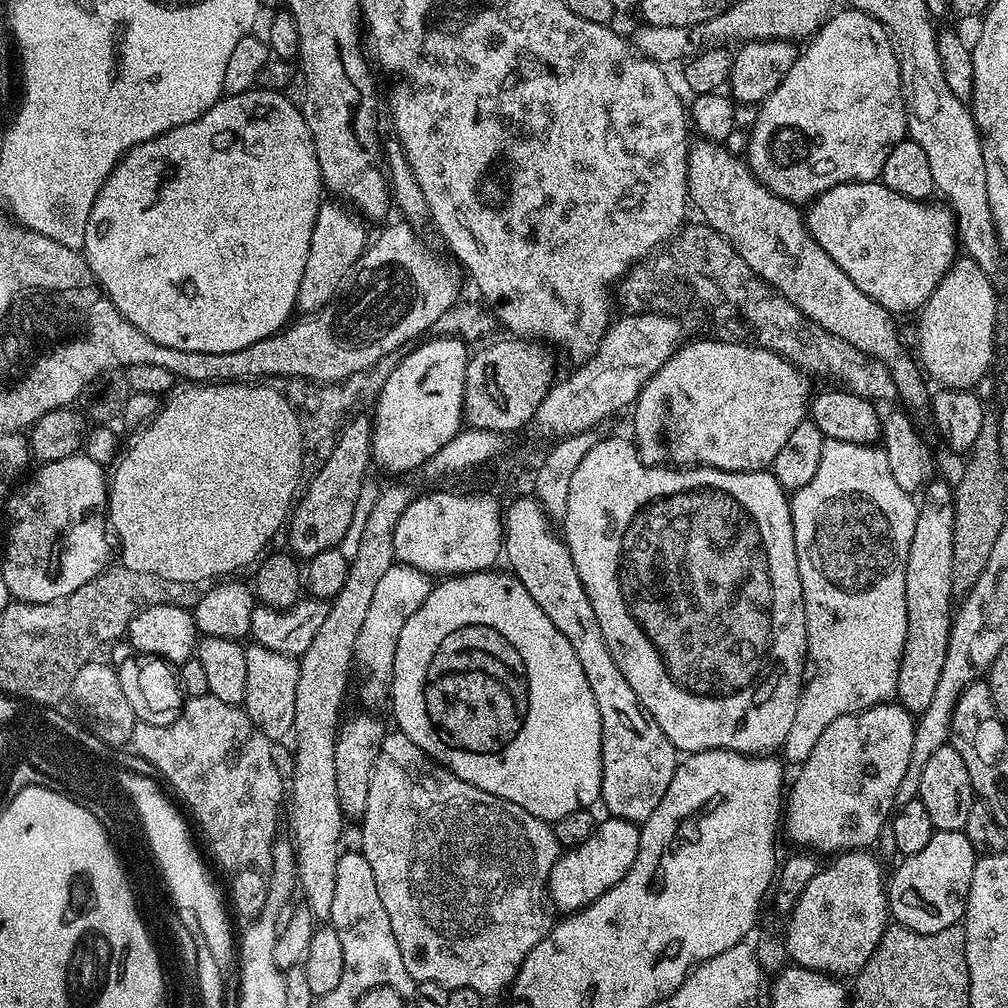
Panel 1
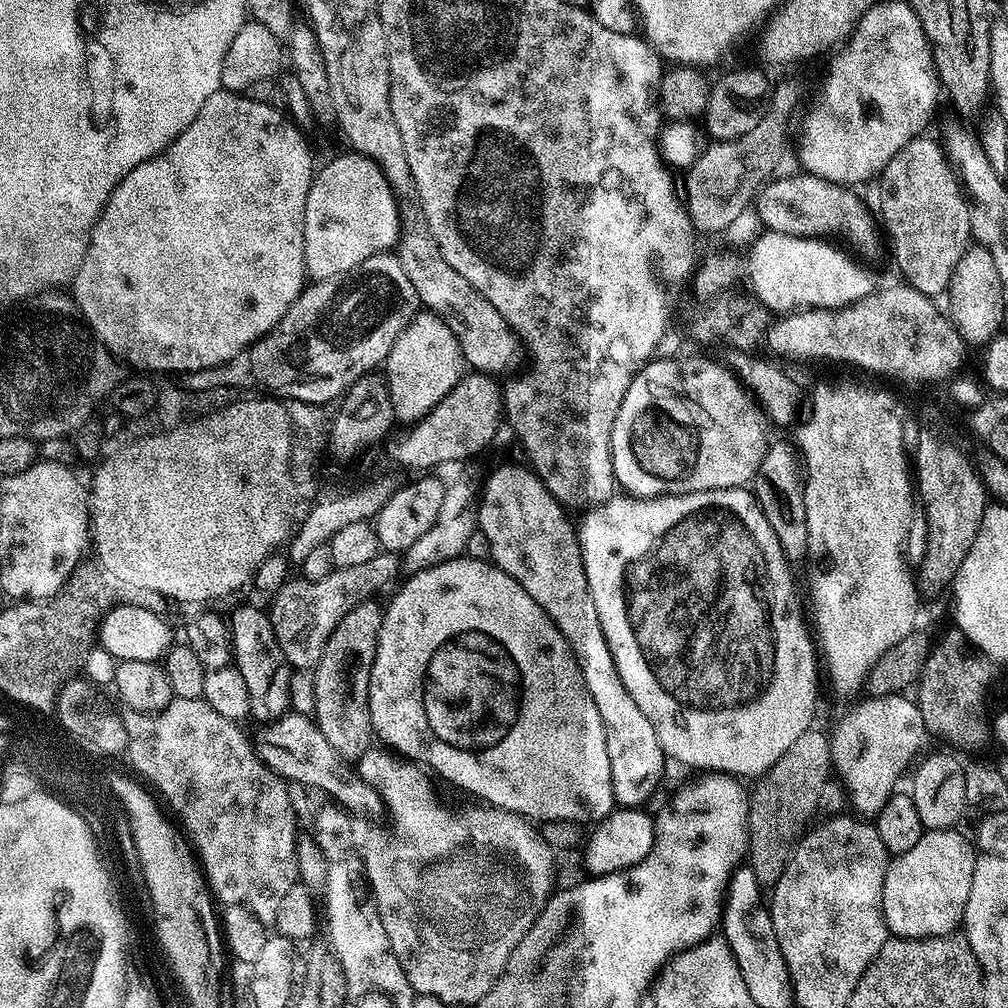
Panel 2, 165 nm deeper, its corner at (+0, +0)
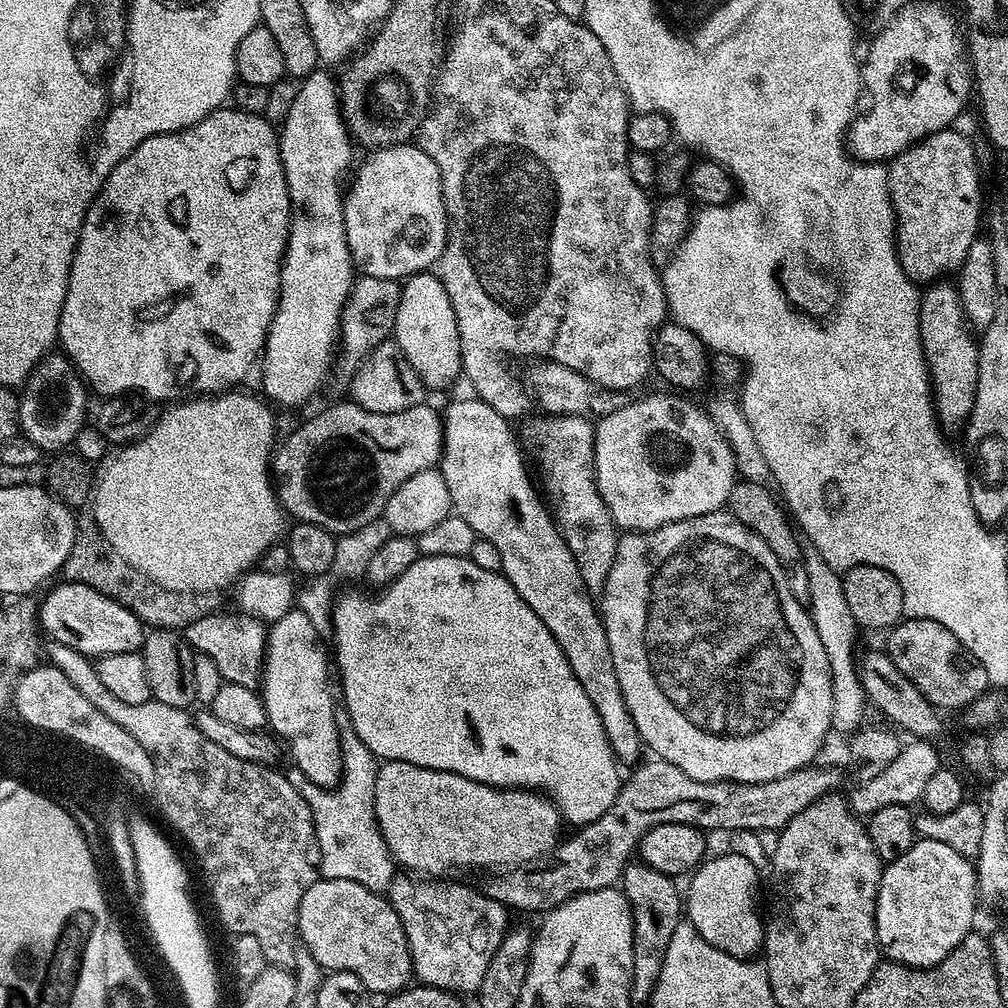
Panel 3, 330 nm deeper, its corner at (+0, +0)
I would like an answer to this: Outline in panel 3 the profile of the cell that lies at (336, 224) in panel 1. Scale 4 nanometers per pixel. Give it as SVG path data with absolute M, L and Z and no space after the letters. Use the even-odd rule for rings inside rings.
M397 142L367 153L364 165L355 169L356 177L346 188L344 198L344 225L350 246L352 263L360 276L403 281L419 272L429 271L439 261L448 245L448 215L442 198L442 178L434 158L415 143Z

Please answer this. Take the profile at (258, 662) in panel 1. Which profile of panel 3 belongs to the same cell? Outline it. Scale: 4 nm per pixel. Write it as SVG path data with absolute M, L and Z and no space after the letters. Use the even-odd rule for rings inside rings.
M217 610L208 616L198 618L182 635L192 651L208 656L218 666L218 674L229 684L250 686L259 689L264 674L264 655L268 649L268 628L257 616L246 616L239 611Z

